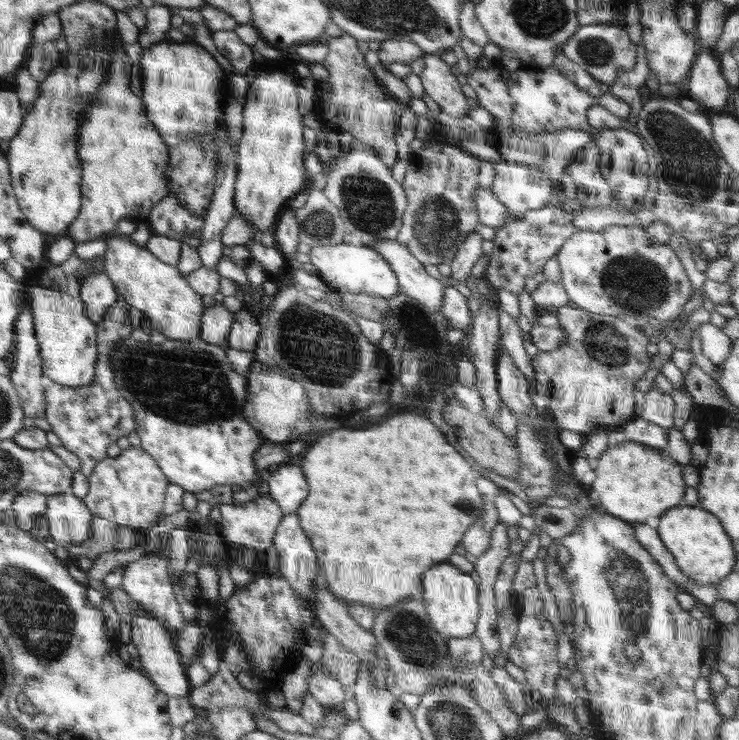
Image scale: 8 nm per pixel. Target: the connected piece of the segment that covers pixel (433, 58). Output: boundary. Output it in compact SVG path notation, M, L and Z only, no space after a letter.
M425 53L425 67L419 74L425 93L440 107L441 111L452 118L462 118L468 115L469 105L462 86L458 83L457 74L451 71L438 54Z

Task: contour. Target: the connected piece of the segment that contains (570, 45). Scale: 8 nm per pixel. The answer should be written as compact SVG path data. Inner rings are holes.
M622 23L588 24L565 42L561 51L568 60L581 66L592 78L604 84L614 84L621 72L628 72L636 64L636 46Z

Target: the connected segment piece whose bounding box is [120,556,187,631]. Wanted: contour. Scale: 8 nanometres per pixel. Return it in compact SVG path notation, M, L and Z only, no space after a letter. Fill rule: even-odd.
M142 557L138 560L129 562L124 569L121 589L131 596L132 600L139 602L144 608L148 609L150 616L154 617L165 628L181 630L187 622L184 621L174 597L170 577L167 557Z

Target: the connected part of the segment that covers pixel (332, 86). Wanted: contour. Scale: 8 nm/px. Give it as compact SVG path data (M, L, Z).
M342 32L339 37L325 37L323 41L329 51L321 64L328 70L329 76L327 80L317 81L313 114L322 127L328 127L336 133L350 132L355 142L374 150L380 160L391 168L397 159L394 135L402 123L401 116L406 106L398 103L380 86L372 69L366 64L365 54L356 45L358 40L353 36Z

